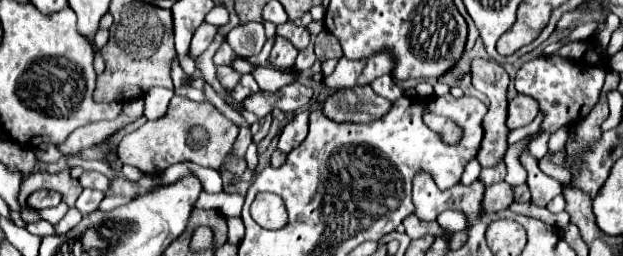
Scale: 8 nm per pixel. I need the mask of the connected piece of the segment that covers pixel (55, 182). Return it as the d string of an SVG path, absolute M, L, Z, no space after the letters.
M64 169L64 171L58 171L58 173L46 173L46 171L30 173L20 185L20 197L18 199L22 199L22 205L26 205L28 195L32 191L38 191L38 189L58 191L64 197L64 203L68 207L74 207L78 195L82 193L82 187L80 187L78 179L74 179L70 175L70 169Z

